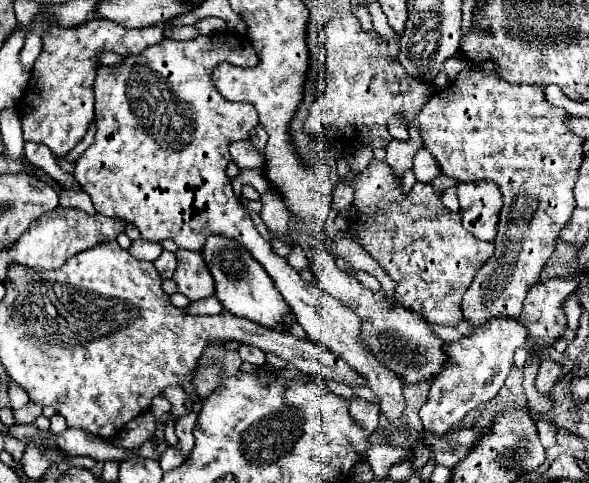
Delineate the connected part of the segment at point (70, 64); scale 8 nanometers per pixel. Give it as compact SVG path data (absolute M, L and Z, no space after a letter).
M92 20L86 28L64 32L64 28L50 28L42 34L42 52L34 62L30 84L20 100L20 120L24 140L44 144L54 156L66 156L86 134L94 120L94 78L98 70L96 56L100 52L118 52L124 56L140 54L148 46L162 40L162 28L128 30L112 20Z

